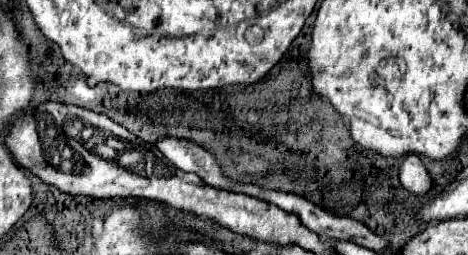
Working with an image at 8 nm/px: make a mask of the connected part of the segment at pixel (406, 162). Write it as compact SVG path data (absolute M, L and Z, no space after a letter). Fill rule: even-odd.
M408 154L400 164L400 182L414 194L426 194L430 190L430 176L416 154Z

